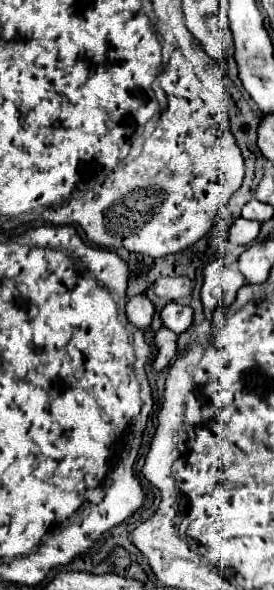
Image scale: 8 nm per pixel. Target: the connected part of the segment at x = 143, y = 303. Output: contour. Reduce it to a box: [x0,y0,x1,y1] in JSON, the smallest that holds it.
[126,294,154,328]

